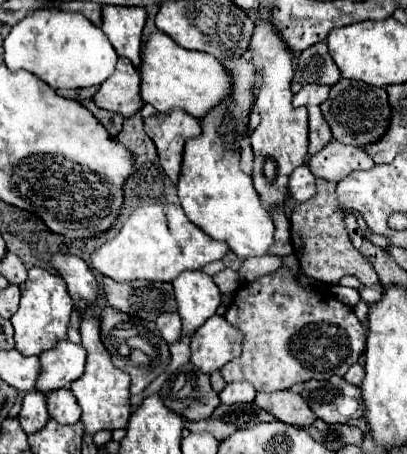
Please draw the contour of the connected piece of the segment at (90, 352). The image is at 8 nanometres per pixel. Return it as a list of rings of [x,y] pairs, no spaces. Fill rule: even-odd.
[[[81,310],[83,320],[81,320],[81,338],[83,338],[83,348],[87,350],[87,364],[85,364],[85,372],[81,378],[77,378],[77,382],[71,384],[71,390],[81,406],[81,422],[83,422],[83,430],[85,434],[93,436],[99,430],[119,430],[125,428],[129,422],[129,414],[131,414],[131,402],[129,402],[129,374],[125,374],[123,370],[115,368],[111,364],[111,356],[109,352],[103,348],[101,340],[99,340],[99,320],[97,316],[87,316],[89,310]]]

